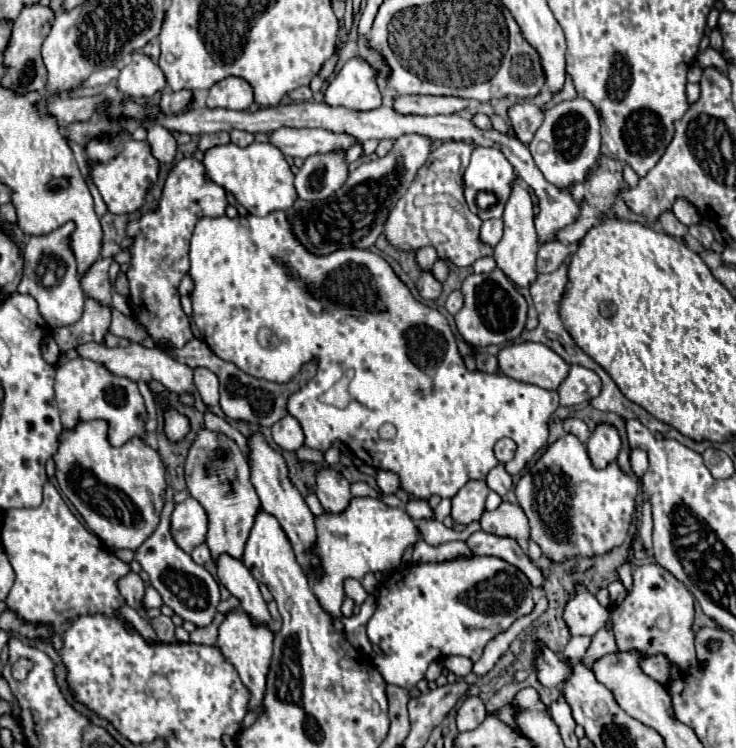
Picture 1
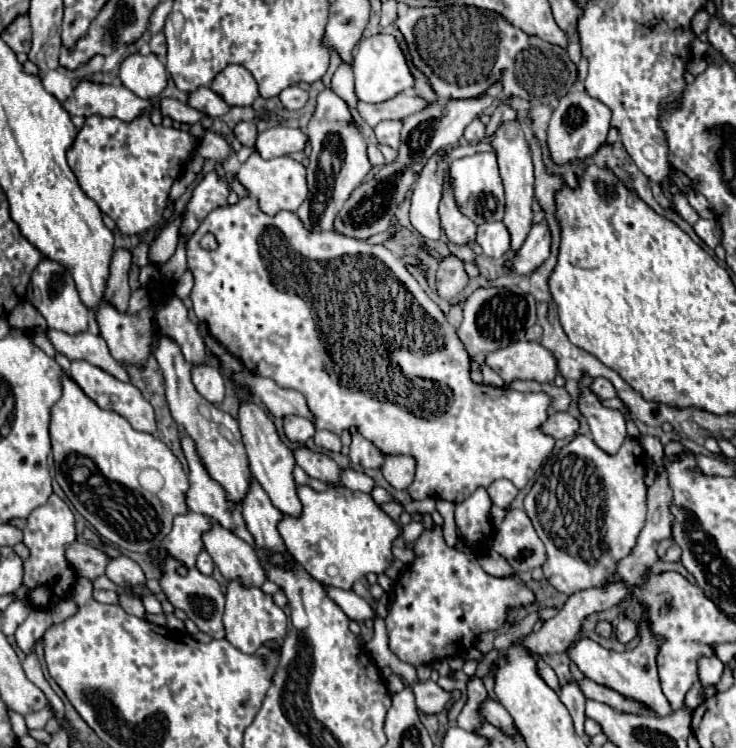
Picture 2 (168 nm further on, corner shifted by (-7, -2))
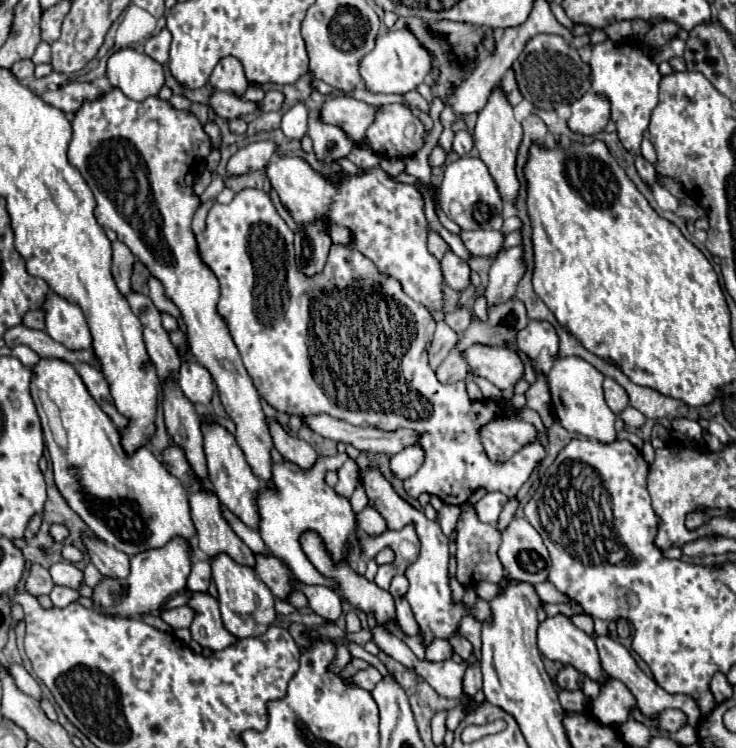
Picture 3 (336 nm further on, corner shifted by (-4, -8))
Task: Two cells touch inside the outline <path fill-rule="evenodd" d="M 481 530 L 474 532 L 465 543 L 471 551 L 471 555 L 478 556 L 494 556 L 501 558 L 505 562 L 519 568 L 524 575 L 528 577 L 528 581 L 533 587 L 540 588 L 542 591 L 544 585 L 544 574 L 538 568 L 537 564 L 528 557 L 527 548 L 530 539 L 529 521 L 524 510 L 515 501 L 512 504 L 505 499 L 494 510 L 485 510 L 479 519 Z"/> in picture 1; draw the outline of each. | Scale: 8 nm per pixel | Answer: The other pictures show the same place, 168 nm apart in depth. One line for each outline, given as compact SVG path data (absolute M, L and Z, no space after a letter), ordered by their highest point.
M505 499L494 510L485 510L479 522L484 533L513 538L518 541L521 549L527 551L531 533L529 521L524 510L515 501L510 504Z
M483 530L474 532L465 543L471 555L494 556L519 568L533 587L540 588L544 585L544 574L537 564L528 557L527 551L521 549L518 541L510 537L497 537L497 534L484 533Z

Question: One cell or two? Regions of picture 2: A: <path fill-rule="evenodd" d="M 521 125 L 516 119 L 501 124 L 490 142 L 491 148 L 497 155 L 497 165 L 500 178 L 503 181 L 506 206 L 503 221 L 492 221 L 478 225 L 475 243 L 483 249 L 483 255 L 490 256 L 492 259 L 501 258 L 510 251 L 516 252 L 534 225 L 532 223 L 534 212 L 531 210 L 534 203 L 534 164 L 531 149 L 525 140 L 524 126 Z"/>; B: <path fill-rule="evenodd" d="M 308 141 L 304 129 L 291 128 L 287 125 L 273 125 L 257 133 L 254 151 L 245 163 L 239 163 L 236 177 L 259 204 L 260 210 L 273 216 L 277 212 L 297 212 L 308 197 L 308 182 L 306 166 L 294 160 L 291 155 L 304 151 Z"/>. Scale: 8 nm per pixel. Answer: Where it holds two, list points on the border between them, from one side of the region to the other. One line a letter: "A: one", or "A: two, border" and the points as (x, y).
A: two, border (502, 221), (508, 231), (510, 250)
B: two, border (255, 152), (265, 159), (275, 155), (290, 155)

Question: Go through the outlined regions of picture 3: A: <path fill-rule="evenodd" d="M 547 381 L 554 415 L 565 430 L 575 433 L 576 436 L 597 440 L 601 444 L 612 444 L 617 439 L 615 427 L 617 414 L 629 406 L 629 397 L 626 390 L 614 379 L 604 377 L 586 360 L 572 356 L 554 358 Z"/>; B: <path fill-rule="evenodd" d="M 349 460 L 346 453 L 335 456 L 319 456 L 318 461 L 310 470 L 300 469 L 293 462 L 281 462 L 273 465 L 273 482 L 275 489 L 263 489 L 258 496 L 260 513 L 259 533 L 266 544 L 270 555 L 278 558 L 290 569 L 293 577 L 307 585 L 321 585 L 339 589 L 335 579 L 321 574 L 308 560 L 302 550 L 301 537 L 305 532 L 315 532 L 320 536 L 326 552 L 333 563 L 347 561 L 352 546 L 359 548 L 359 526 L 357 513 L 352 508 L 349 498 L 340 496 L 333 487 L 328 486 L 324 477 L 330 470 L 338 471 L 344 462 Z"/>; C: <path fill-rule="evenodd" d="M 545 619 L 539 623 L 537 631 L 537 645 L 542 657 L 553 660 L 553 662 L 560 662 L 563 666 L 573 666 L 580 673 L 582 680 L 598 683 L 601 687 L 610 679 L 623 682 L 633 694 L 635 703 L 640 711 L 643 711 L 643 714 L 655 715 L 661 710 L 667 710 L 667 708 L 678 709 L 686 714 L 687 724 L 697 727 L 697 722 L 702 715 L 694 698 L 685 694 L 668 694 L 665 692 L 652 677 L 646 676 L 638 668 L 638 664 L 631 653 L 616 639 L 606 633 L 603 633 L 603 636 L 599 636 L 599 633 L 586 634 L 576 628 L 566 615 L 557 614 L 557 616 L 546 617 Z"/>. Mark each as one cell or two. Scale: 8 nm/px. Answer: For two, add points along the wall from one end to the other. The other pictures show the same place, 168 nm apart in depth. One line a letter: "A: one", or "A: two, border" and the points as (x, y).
A: two, border (605, 377), (602, 381), (605, 403), (616, 415)
B: one
C: two, border (594, 635), (601, 667), (610, 678)

